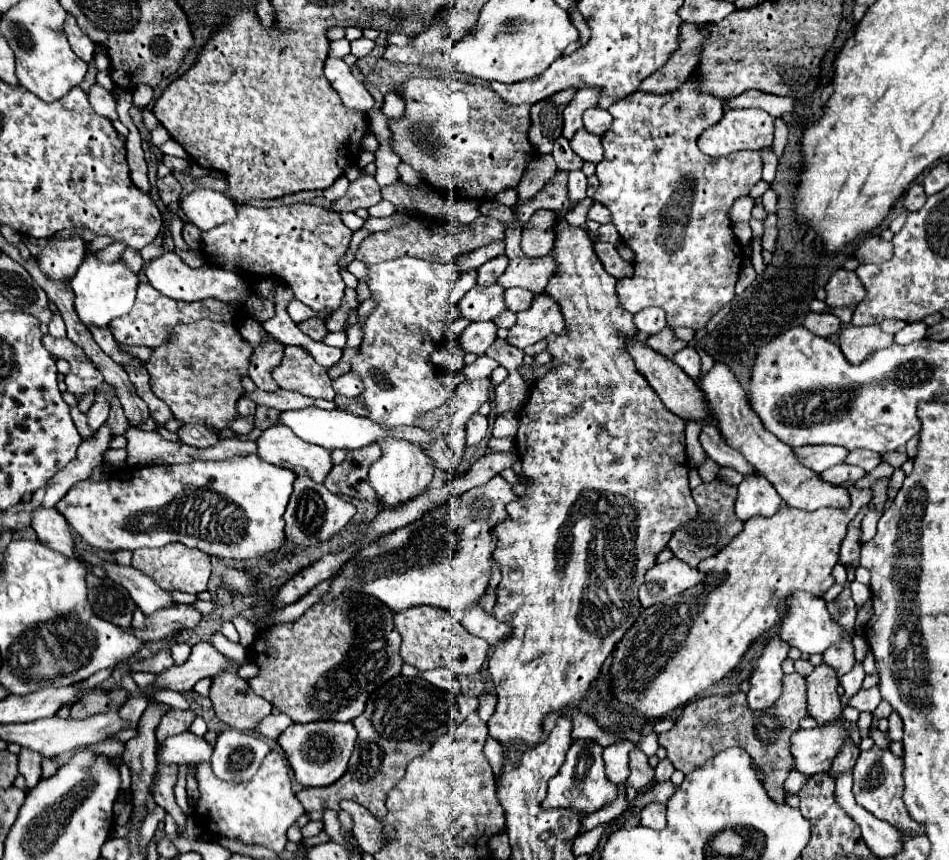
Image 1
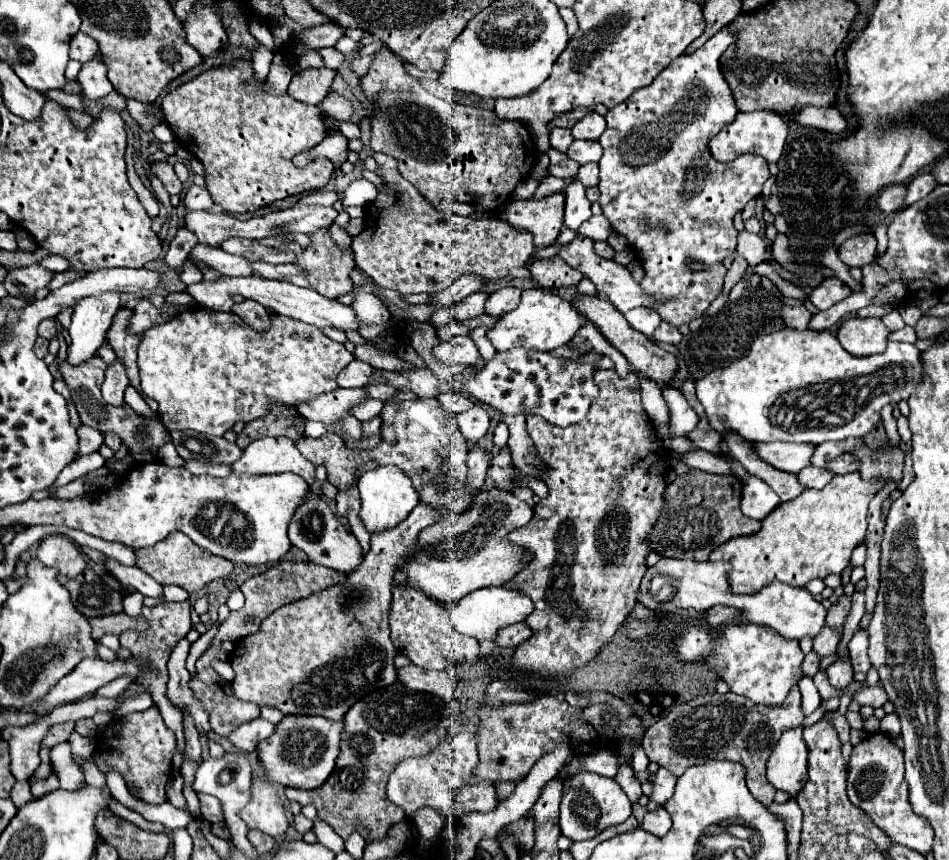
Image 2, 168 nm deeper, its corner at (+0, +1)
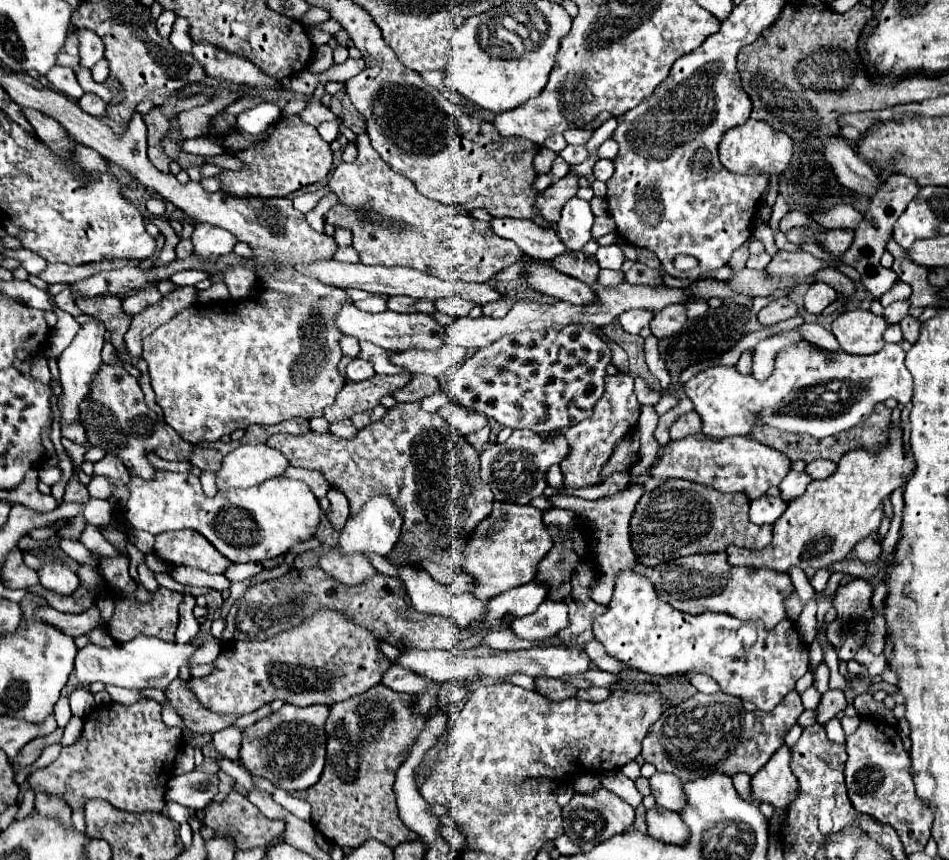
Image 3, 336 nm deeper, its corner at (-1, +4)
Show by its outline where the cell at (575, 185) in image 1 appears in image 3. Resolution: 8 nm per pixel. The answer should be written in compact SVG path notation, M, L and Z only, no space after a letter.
M569 198L563 206L561 220L557 222L559 238L571 248L581 250L585 242L591 240L591 226L593 226L593 212L587 200L583 198Z

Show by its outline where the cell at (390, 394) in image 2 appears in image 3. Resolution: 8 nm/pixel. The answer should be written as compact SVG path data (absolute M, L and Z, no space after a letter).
M413 374L411 382L407 386L403 386L401 390L393 392L391 396L397 402L415 402L415 400L423 400L425 396L431 396L439 390L439 382L427 374Z

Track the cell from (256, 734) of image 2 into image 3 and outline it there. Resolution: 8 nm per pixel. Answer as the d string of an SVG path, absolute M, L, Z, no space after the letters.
M229 726L221 732L215 732L213 734L213 746L219 750L219 754L223 758L229 758L229 760L237 760L239 758L239 750L241 750L241 740L243 740L243 728L237 728L237 726Z

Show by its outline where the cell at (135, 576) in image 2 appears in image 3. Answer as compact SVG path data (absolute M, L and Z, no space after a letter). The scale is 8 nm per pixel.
M87 524L83 534L81 534L81 544L85 544L91 552L99 554L101 558L113 558L113 556L119 556L119 552L99 534L99 528L97 526L91 526Z

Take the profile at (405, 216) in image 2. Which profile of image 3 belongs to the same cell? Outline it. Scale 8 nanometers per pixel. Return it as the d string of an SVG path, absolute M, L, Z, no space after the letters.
M367 134L357 136L359 156L353 164L339 164L329 180L331 190L339 196L339 204L331 208L325 216L333 226L347 226L353 230L353 248L357 250L363 264L381 264L381 266L407 266L441 280L465 280L465 282L489 282L497 272L521 260L521 248L513 242L493 234L489 222L473 218L467 210L459 206L447 206L435 200L425 198L409 178L391 170L381 156L373 150Z

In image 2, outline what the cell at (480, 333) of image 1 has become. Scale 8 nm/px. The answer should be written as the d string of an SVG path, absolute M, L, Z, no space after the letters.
M454 337L446 343L440 343L432 349L432 355L446 367L454 365L474 365L480 359L480 351L474 345L472 337Z

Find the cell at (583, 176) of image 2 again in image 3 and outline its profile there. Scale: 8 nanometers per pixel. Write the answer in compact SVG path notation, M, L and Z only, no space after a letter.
M597 160L595 166L593 166L593 176L595 180L601 180L601 182L607 182L613 174L613 162L611 160Z

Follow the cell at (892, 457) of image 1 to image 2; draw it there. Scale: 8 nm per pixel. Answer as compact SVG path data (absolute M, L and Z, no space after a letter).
M848 438L841 441L828 441L816 447L811 458L811 465L816 467L825 467L828 461L846 453L862 449L864 447L863 439Z

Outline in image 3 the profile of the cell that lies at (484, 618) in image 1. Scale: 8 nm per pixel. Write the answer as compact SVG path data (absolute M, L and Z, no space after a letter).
M547 600L537 608L537 612L533 612L525 618L517 618L511 624L511 630L515 628L515 634L519 638L539 642L539 640L545 640L549 636L555 636L567 624L569 624L567 606L563 602Z

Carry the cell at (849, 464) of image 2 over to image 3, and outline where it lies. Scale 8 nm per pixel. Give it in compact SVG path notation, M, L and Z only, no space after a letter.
M813 460L807 464L807 474L811 474L815 480L821 480L821 478L827 478L831 476L835 470L837 470L837 464L831 462L831 460Z

